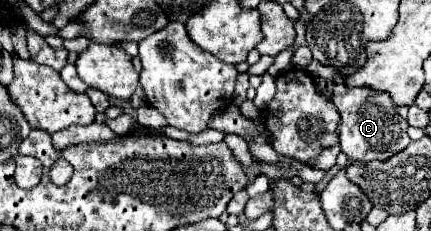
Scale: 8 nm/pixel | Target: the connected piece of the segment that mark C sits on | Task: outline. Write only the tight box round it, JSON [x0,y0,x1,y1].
[334,85,410,161]

